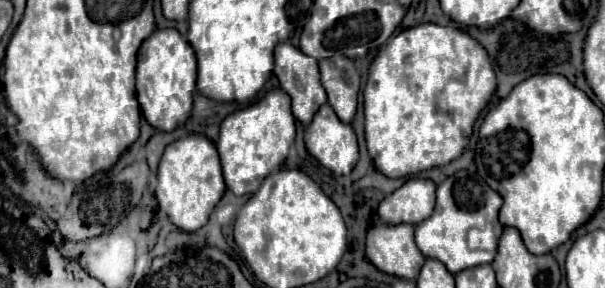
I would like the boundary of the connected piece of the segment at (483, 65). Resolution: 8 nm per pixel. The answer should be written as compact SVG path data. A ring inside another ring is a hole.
M420 24L392 36L370 64L368 82L364 86L366 148L376 170L388 178L404 178L430 168L446 166L458 158L468 146L474 122L480 110L490 102L494 90L496 76L490 66L488 52L458 28ZM410 78L426 78L426 82L410 82ZM454 78L470 78L470 82L454 82Z

